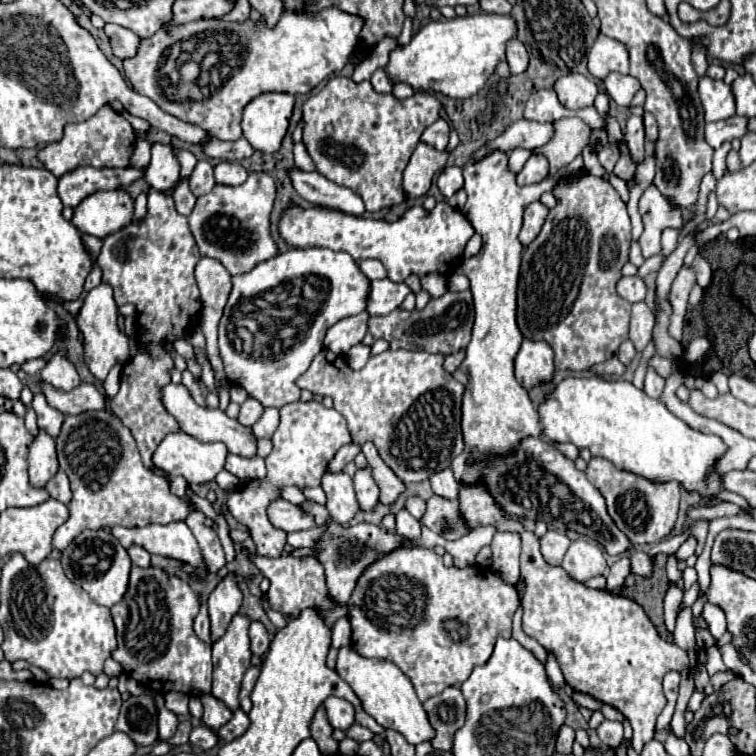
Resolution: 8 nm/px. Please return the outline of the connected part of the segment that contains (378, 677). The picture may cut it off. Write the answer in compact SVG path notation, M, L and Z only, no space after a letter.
M344 646L338 652L336 672L346 682L350 682L352 690L356 692L356 696L362 702L362 708L382 728L394 728L394 730L398 730L400 734L404 734L404 738L410 744L418 744L418 742L430 740L434 736L434 728L428 722L428 716L426 716L426 712L422 708L422 702L418 700L418 696L416 696L416 692L412 688L412 682L392 662L380 660L380 658L364 658L352 646Z

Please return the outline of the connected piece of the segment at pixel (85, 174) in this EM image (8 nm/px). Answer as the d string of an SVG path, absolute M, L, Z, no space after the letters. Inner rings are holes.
M82 166L70 174L58 178L58 198L64 206L78 206L80 200L98 192L98 190L116 190L144 178L146 168L110 168L110 170L94 170L90 166Z

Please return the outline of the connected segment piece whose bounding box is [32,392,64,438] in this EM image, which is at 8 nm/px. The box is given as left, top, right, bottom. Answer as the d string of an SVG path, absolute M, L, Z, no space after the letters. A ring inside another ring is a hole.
M42 392L34 394L32 408L34 408L36 416L38 416L38 426L40 426L40 430L44 430L44 432L48 432L50 436L56 438L56 436L60 434L60 426L62 426L62 422L64 422L64 414L58 412L56 408L48 406L48 402L46 402L46 398L44 398Z

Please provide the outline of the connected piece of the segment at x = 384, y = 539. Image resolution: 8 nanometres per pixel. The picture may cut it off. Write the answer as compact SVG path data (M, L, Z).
M306 500L302 504L298 504L302 512L310 514L314 518L316 526L326 526L326 532L320 536L320 540L314 544L316 554L312 554L322 566L324 566L324 576L326 576L326 586L328 586L328 598L332 602L336 602L338 606L346 606L360 576L366 572L366 568L370 568L374 562L382 560L384 556L388 556L390 552L406 546L406 548L416 548L420 546L420 542L408 540L396 532L390 532L378 524L370 524L370 522L360 522L356 526L344 526L338 522L330 522L330 514L322 504L316 504L312 500Z

